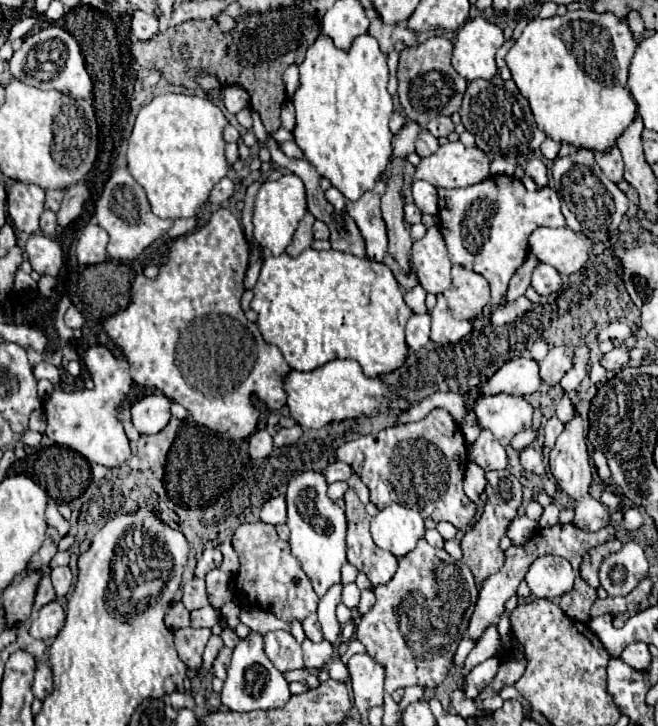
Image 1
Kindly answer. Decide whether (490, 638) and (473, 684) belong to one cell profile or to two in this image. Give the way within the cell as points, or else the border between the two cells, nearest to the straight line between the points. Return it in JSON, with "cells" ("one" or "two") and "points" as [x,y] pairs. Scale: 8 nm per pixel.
{"cells":"two","points":[[462,689],[464,678],[472,668],[485,662],[488,658],[495,657]]}

